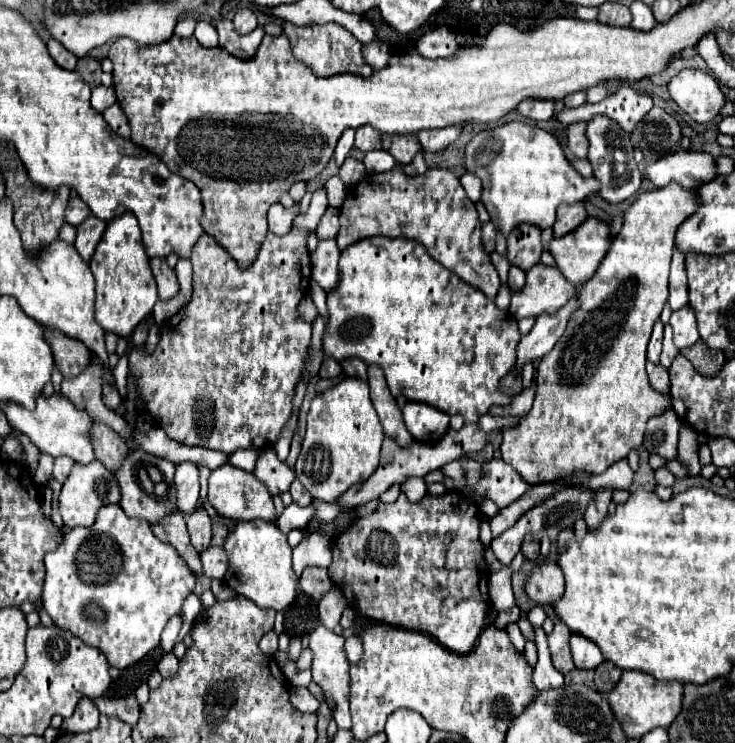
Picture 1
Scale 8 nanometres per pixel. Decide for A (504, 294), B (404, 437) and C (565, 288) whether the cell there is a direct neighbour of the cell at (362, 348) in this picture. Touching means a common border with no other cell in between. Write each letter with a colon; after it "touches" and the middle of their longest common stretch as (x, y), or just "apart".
A: touches (498, 307)
B: touches (384, 376)
C: touches (513, 315)

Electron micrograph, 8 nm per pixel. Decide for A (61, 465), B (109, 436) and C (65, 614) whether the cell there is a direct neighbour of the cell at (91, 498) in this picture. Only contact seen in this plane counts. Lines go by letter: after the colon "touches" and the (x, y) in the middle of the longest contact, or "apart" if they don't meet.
A: touches (69, 472)
B: touches (104, 465)
C: touches (94, 517)

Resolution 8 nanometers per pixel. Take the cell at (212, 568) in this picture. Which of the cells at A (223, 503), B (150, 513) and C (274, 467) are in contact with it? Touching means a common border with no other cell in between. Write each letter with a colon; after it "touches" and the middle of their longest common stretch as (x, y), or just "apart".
A: apart
B: apart
C: apart

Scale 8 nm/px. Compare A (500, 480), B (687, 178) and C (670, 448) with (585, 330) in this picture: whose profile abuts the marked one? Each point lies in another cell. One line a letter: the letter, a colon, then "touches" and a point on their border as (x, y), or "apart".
A: touches (516, 471)
B: touches (678, 183)
C: touches (646, 423)

